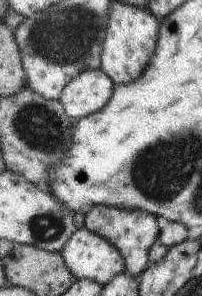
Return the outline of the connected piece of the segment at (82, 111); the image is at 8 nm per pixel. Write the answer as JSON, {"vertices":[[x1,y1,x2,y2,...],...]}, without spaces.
{"vertices":[[91,69,65,85,59,101,73,121,101,111,113,95,115,84,103,70]]}

